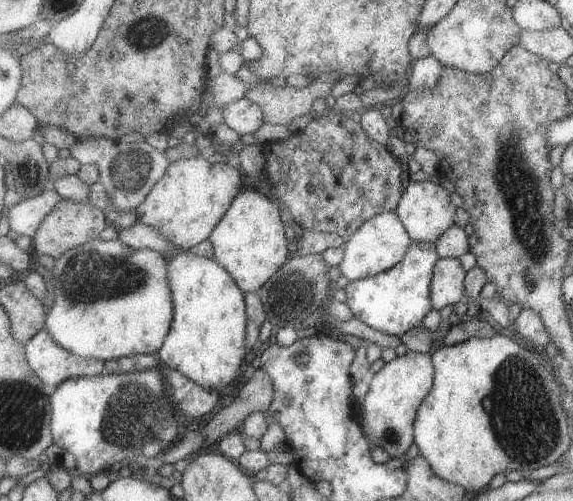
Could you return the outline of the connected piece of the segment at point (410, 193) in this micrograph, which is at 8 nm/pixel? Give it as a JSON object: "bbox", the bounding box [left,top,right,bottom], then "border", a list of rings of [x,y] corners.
{"bbox":[394,179,456,244],"border":[[[435,179],[408,182],[394,213],[402,222],[406,233],[408,233],[412,241],[434,244],[444,233],[444,230],[454,224],[454,211],[456,208],[452,206],[448,195],[449,193]]]}

